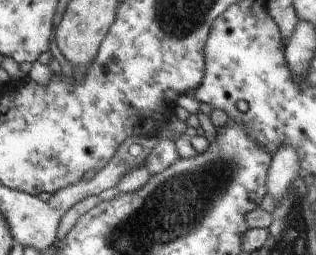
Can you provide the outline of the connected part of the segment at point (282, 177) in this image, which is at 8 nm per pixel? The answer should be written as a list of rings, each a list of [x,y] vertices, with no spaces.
[[[279,145],[273,153],[265,183],[267,194],[274,197],[276,206],[284,193],[287,192],[288,186],[297,178],[300,169],[299,155],[293,145]]]

